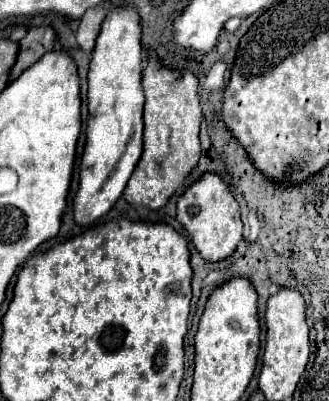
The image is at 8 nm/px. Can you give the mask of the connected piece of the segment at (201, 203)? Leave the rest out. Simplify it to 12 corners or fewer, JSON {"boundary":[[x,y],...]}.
{"boundary":[[204,173],[178,199],[178,221],[204,261],[242,239],[236,199]]}

